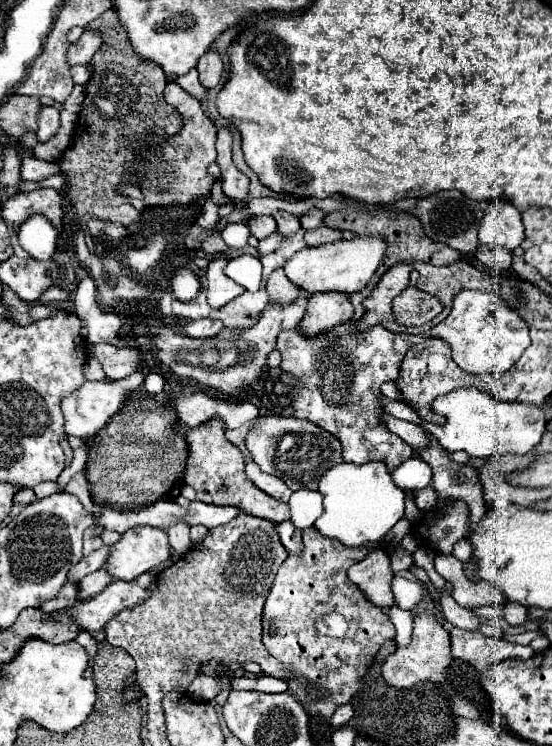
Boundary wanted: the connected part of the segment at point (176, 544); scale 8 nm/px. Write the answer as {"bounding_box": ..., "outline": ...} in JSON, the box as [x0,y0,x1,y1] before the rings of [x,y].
{"bounding_box":[167,523,189,553],"outline":[[[177,523],[177,525],[173,525],[171,527],[171,531],[167,531],[167,535],[169,535],[169,541],[171,541],[171,549],[175,551],[175,553],[185,553],[189,547],[189,525],[187,523]]]}

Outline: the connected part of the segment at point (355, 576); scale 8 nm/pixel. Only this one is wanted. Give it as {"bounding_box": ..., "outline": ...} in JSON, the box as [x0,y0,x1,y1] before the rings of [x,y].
{"bounding_box":[349,551,393,609],"outline":[[[369,551],[367,557],[359,563],[355,563],[349,569],[349,579],[359,587],[359,591],[371,599],[373,605],[385,609],[393,605],[393,595],[391,595],[391,581],[393,581],[393,571],[391,571],[391,559],[385,551]]]}

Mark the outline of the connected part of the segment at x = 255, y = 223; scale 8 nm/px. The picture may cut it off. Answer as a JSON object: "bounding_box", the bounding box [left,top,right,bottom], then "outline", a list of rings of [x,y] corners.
{"bounding_box":[247,215,277,239],"outline":[[[255,215],[255,217],[247,219],[247,227],[249,227],[251,235],[257,239],[265,239],[267,235],[277,231],[277,223],[271,215]]]}

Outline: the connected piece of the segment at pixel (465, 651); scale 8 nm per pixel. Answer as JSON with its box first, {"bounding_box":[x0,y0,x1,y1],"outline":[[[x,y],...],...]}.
{"bounding_box":[451,629,535,671],"outline":[[[451,629],[451,651],[453,657],[471,663],[477,671],[485,671],[501,659],[529,659],[535,651],[529,645],[515,645],[503,639],[485,637],[479,631]]]}

